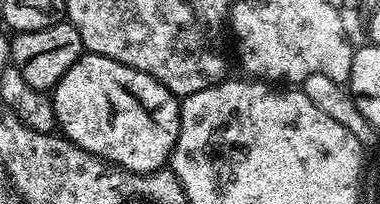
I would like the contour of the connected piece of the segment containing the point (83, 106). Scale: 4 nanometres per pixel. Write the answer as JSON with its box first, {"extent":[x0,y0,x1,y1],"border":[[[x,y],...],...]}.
{"extent":[52,53,180,175],"border":[[[83,53],[72,69],[68,69],[68,73],[64,73],[64,77],[53,87],[52,102],[61,134],[97,159],[123,171],[137,171],[139,175],[161,171],[169,164],[180,133],[180,103],[163,83],[148,73],[140,73],[108,57]]]}

